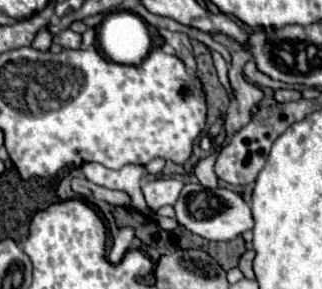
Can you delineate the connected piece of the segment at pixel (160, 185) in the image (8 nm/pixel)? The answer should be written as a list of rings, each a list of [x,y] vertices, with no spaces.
[[[162,177],[162,179],[152,179],[142,185],[142,193],[146,199],[146,205],[152,211],[158,211],[164,205],[174,205],[180,197],[180,189],[184,187],[182,181],[172,179],[172,177]]]

